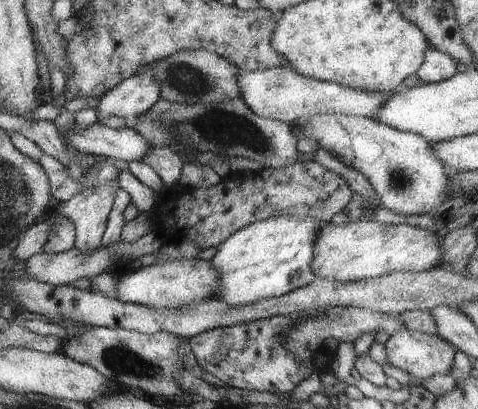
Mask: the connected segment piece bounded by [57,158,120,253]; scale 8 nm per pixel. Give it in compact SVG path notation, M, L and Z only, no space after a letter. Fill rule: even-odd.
M106 158L105 162L102 160L96 168L92 169L91 167L82 177L83 189L69 201L61 203L57 214L68 217L74 223L74 246L76 248L91 253L102 246L103 234L107 227L109 212L111 211L115 194L120 188L119 172L114 167L114 160L110 160L110 158Z

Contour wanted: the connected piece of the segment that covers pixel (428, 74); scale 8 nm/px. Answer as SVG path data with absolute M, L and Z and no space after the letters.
M429 48L425 52L422 66L415 72L422 83L437 83L454 76L460 66L457 60L439 50Z

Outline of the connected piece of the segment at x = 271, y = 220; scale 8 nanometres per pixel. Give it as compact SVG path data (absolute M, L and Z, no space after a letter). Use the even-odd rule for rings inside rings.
M278 215L253 222L227 236L217 247L209 263L219 272L219 285L214 298L230 306L249 305L262 299L272 299L288 294L297 288L309 285L315 276L311 273L314 241L324 221L314 217Z

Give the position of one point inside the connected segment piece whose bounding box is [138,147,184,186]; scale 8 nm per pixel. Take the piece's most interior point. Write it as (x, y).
(168, 165)

